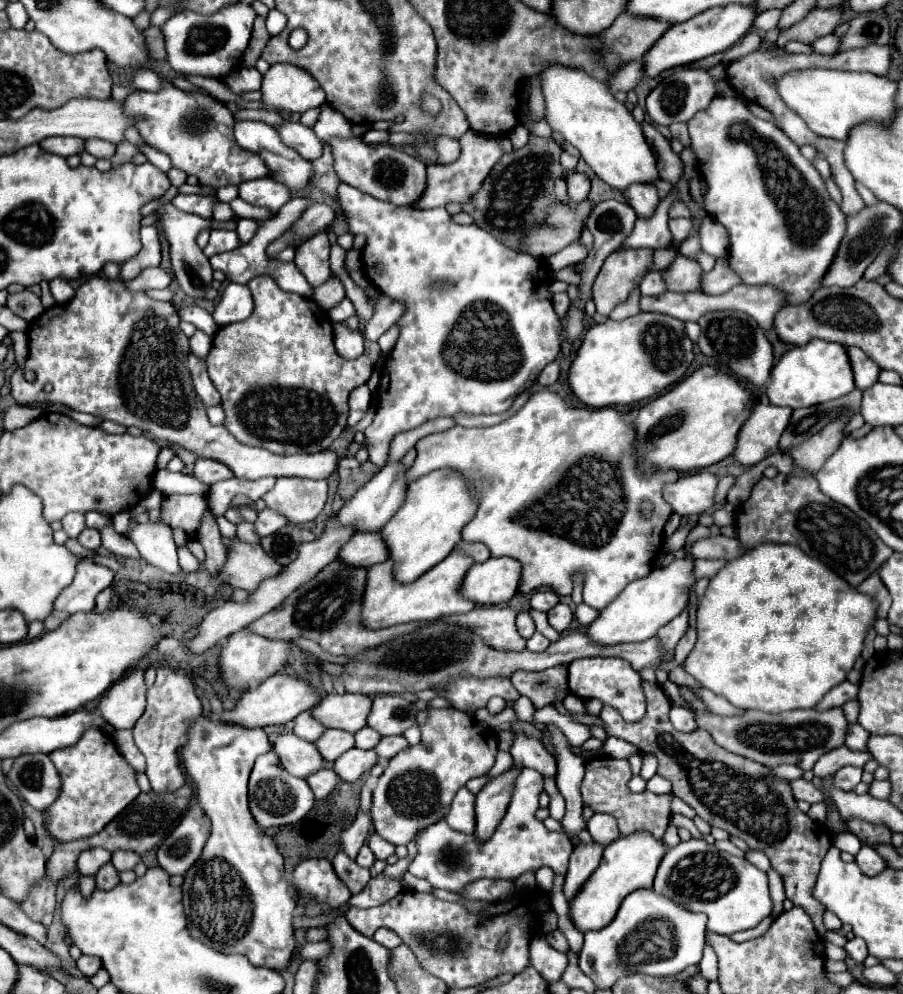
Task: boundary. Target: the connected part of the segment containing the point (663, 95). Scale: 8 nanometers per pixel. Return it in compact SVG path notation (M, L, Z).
M684 68L678 72L672 72L668 78L664 78L646 98L646 110L654 124L670 126L674 122L688 122L696 112L706 110L712 98L716 96L716 80L708 76L706 70L696 68Z

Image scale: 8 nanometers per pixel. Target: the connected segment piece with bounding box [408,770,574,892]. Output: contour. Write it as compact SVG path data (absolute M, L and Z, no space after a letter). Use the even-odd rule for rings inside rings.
M520 770L514 780L514 792L508 804L508 810L496 828L494 836L488 842L478 842L474 836L464 836L444 824L444 820L428 826L418 836L418 854L410 862L408 872L430 882L432 888L444 888L456 892L464 884L480 878L504 878L516 880L528 870L538 870L550 866L558 874L566 874L568 858L572 854L572 844L562 832L550 832L535 813L539 808L539 796L542 792L542 774L536 770Z

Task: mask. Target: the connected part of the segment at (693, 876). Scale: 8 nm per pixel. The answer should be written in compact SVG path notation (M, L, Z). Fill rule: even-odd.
M696 838L668 848L666 856L658 866L654 892L670 898L674 904L690 912L706 914L706 930L724 936L754 928L772 912L766 872L760 872L748 860L728 856L726 852L720 852L716 846Z

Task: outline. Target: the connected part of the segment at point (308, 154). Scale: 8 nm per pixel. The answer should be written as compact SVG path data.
M284 124L278 128L284 142L288 142L300 156L314 162L322 156L324 144L316 138L316 134L302 124Z

